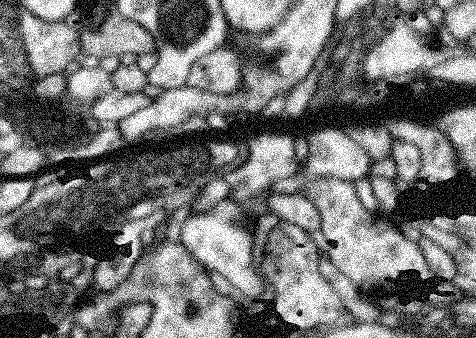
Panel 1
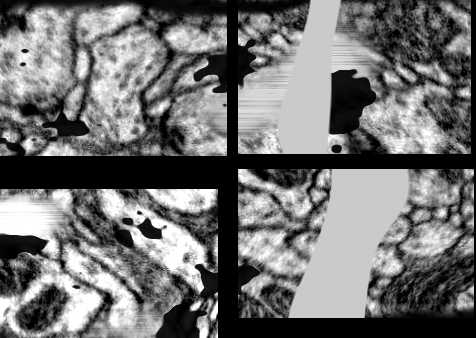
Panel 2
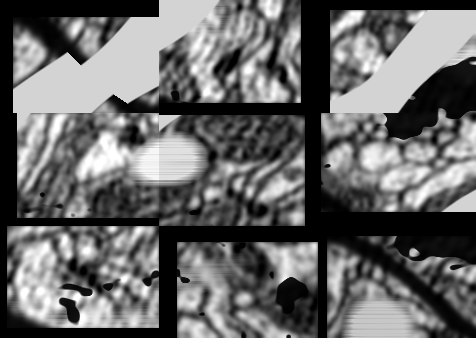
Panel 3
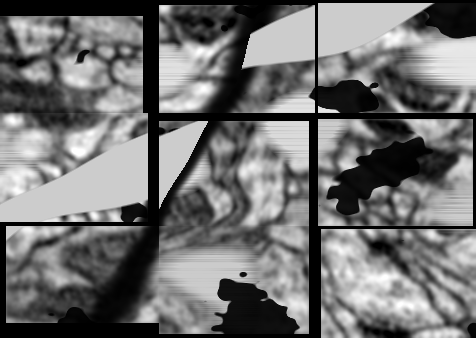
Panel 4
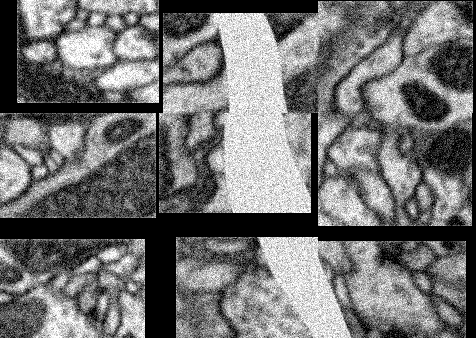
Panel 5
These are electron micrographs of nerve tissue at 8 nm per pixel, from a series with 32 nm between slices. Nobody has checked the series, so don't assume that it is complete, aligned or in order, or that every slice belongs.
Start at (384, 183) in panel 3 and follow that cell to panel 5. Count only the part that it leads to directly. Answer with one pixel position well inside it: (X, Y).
(124, 76)

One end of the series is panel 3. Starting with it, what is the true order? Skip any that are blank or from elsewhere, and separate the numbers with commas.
3, 1, 4, 2, 5

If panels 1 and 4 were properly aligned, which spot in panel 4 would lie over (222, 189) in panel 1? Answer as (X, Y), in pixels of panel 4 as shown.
(217, 233)

